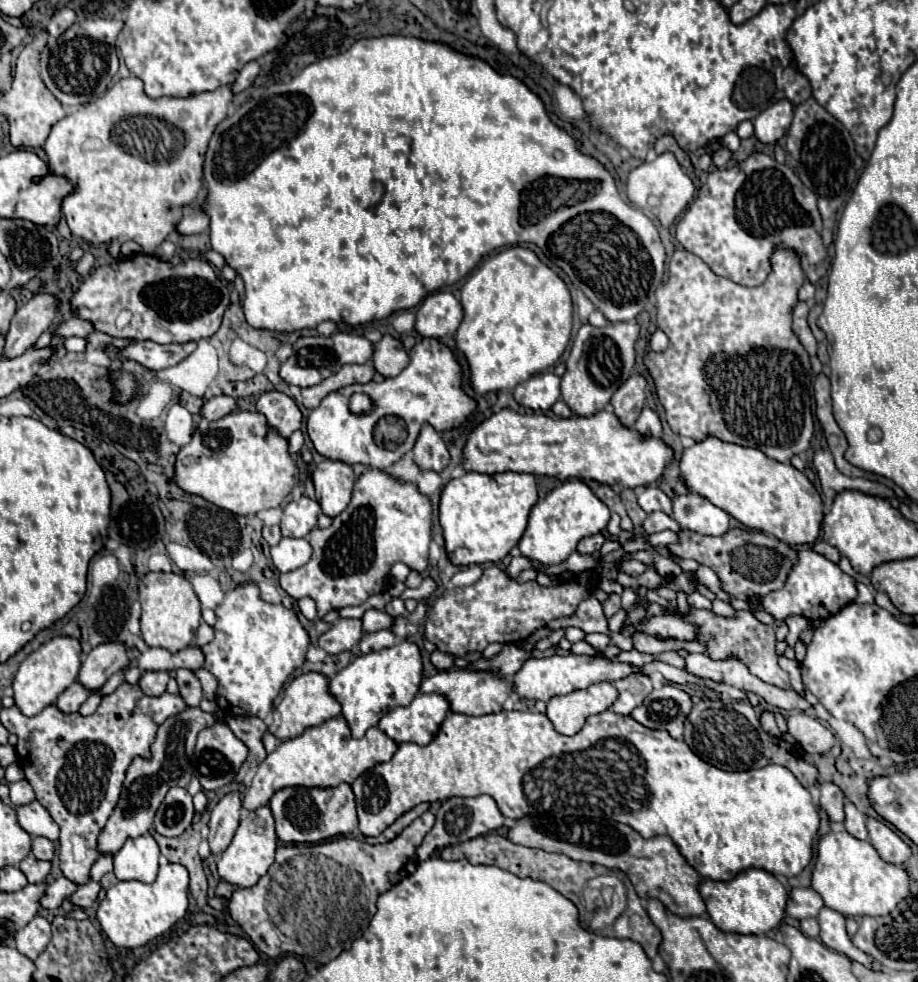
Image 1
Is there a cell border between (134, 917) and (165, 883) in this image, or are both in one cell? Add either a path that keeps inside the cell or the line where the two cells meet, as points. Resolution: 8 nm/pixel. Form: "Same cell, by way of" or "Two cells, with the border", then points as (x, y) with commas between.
Same cell, by way of (155, 909)

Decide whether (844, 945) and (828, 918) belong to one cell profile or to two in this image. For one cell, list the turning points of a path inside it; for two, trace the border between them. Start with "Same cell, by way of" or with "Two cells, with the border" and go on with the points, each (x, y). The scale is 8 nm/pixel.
Same cell, by way of (839, 925)

